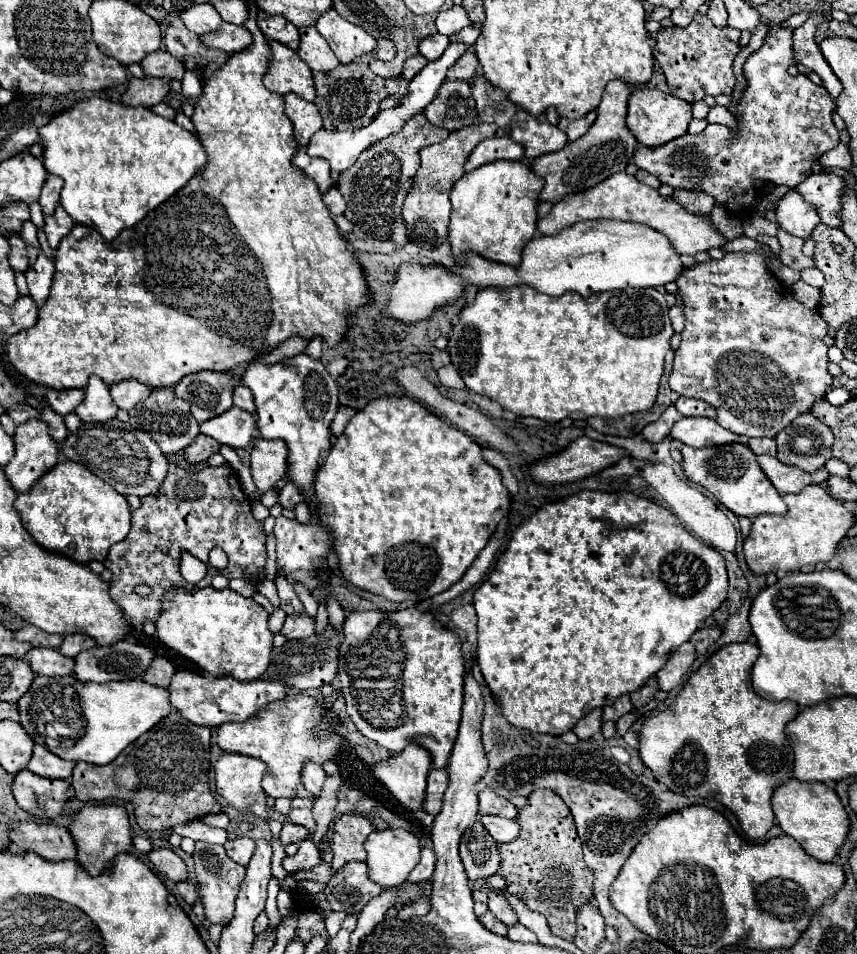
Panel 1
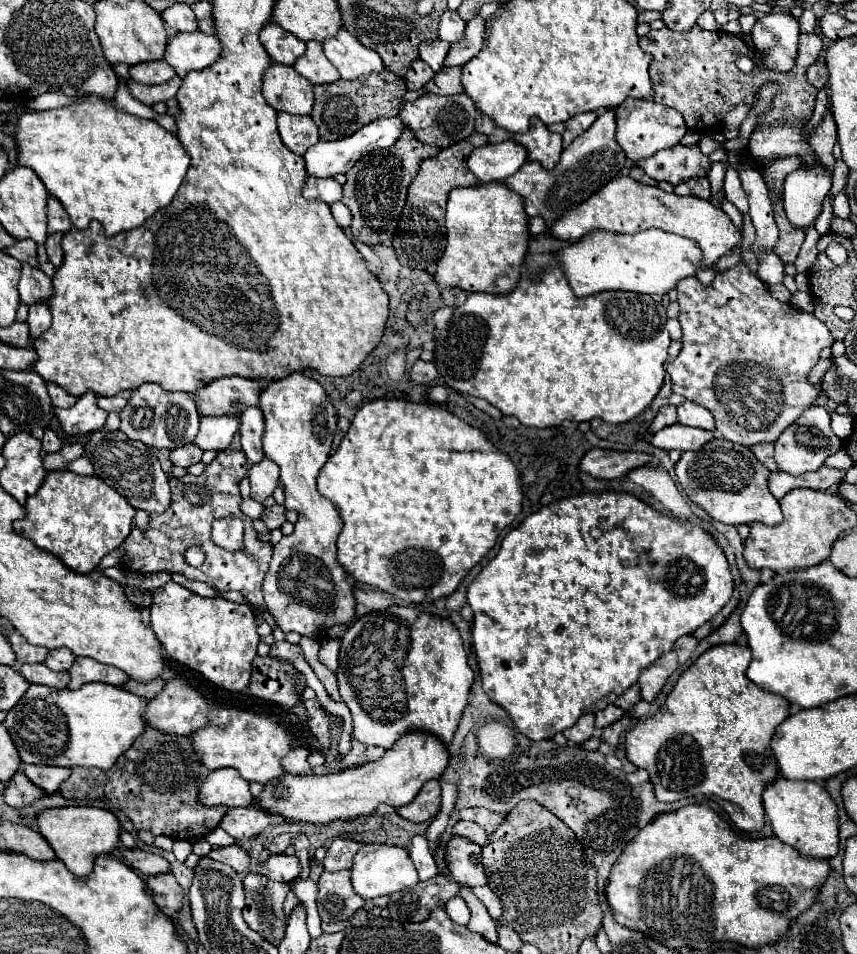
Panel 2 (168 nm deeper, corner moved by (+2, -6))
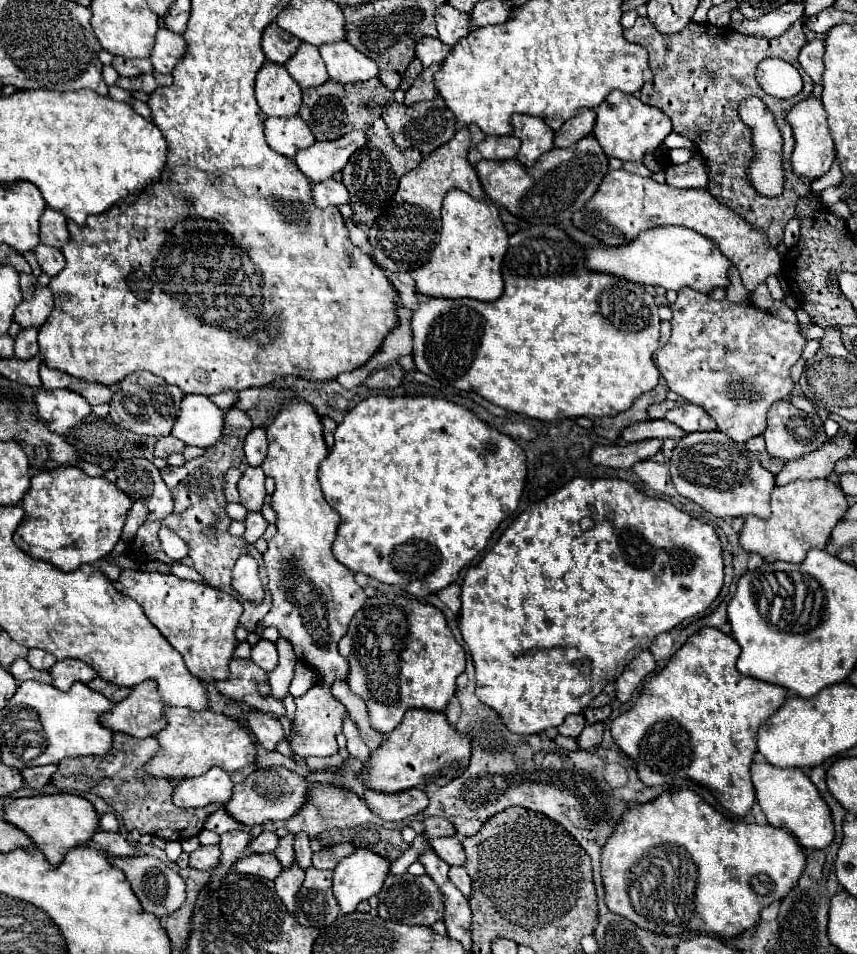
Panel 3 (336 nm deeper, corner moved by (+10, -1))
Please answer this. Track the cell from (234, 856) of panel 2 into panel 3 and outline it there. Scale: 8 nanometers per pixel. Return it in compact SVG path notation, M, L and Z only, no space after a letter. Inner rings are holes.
M200 846L190 854L190 866L196 870L210 870L220 860L220 848L218 846Z

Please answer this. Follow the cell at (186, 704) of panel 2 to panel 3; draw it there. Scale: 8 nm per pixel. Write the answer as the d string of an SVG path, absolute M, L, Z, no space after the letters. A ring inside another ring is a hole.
M146 680L134 686L130 696L114 704L100 722L112 732L122 732L132 738L148 738L156 736L166 726L162 712L164 704L158 698L156 682Z

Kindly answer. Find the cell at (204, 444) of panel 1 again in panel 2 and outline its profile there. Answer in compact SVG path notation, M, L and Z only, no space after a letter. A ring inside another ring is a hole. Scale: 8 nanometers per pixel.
M190 443L190 445L174 449L170 453L170 461L174 465L178 465L178 467L190 467L190 465L194 465L194 463L198 463L202 459L202 453L204 451L200 447L196 447L194 443Z

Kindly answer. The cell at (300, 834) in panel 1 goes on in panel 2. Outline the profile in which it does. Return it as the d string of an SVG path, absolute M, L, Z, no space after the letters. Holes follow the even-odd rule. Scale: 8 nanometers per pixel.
M282 833L282 835L278 835L278 837L270 843L268 851L270 851L270 853L284 853L290 845L292 845L292 837L290 837L288 833Z

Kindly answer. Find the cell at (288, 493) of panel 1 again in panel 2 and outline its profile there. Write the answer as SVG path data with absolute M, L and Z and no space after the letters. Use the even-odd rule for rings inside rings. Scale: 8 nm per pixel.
M274 505L274 507L270 507L270 509L266 509L266 515L264 515L264 519L262 519L264 523L266 523L266 527L272 531L272 529L276 529L276 527L282 527L282 523L286 521L286 507L284 505Z

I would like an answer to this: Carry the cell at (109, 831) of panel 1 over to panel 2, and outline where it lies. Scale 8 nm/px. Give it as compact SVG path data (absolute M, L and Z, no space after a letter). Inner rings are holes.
M98 807L48 809L38 815L38 827L58 859L64 861L64 865L78 877L90 875L98 855L110 855L114 849L118 849L118 835L122 829L118 817L112 811Z

